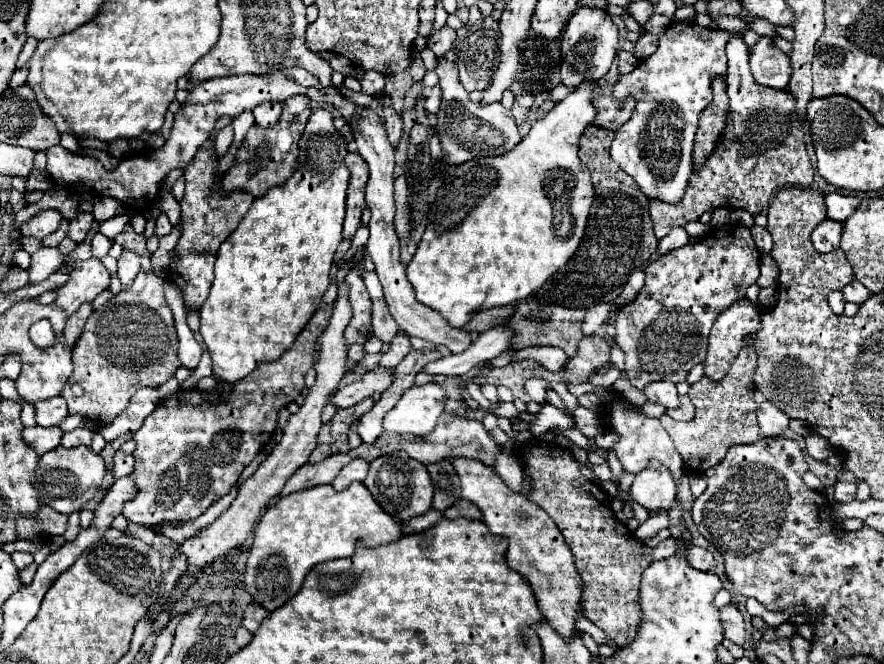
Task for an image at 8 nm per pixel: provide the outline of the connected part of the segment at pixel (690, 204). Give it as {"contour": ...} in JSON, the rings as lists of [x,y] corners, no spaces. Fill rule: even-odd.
{"contour":[[[734,35],[726,45],[728,55],[728,121],[720,133],[718,145],[708,155],[702,169],[692,171],[688,191],[680,203],[664,203],[650,199],[650,219],[656,239],[662,239],[676,225],[698,221],[706,211],[718,207],[744,209],[758,215],[782,187],[810,187],[814,169],[804,145],[802,121],[796,119],[796,101],[788,91],[758,85],[750,73],[748,47],[740,35]]]}

